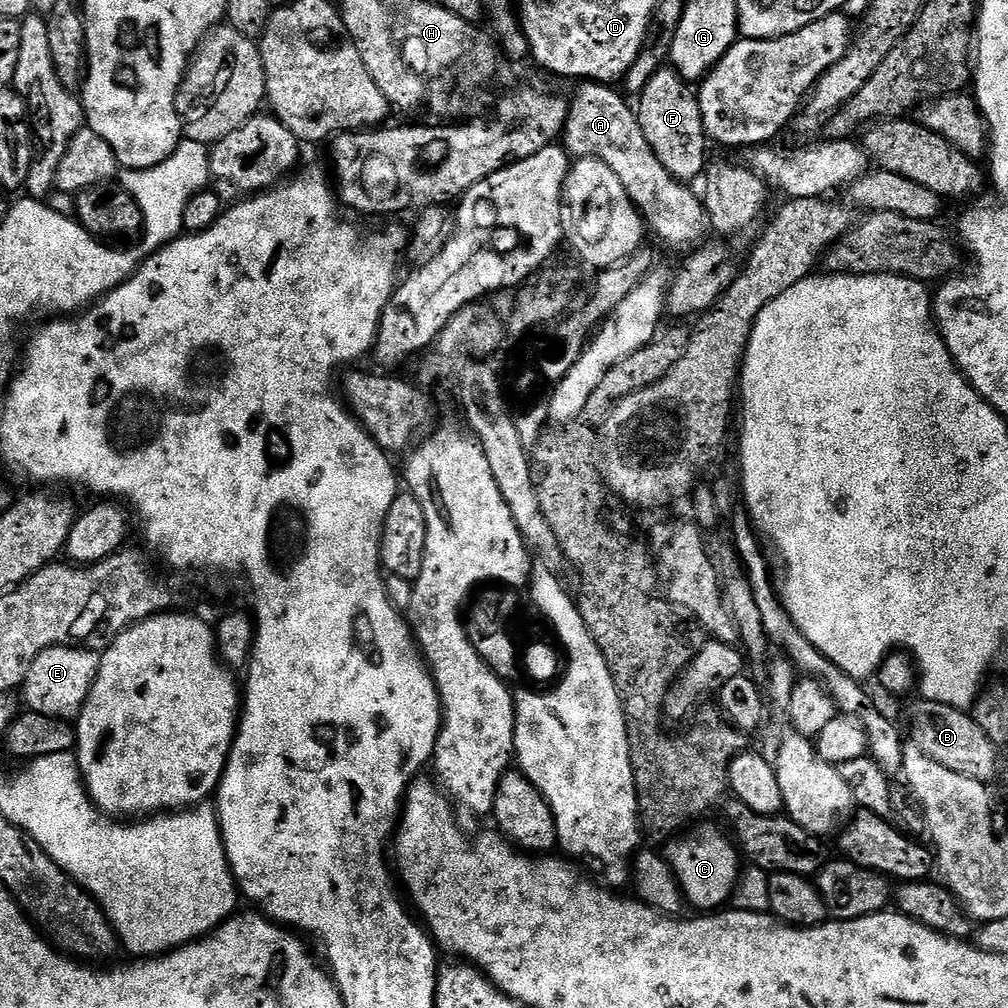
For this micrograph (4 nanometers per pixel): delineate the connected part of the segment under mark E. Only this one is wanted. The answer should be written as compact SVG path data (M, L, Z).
M50 647L34 660L20 690L24 692L25 707L34 713L71 721L88 700L89 692L100 669L101 653L84 648Z

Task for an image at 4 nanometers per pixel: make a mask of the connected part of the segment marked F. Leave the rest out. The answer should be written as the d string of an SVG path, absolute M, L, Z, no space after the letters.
M662 66L638 94L634 111L650 149L676 180L699 181L706 172L710 141L704 131L697 93L672 66Z

